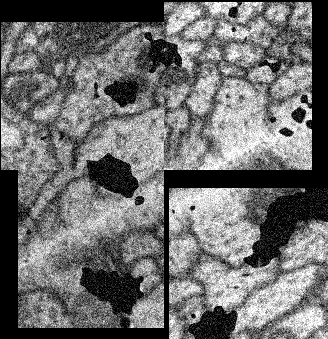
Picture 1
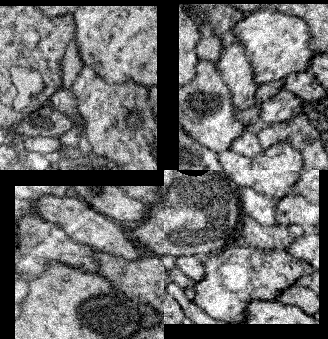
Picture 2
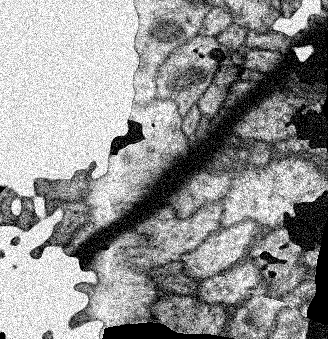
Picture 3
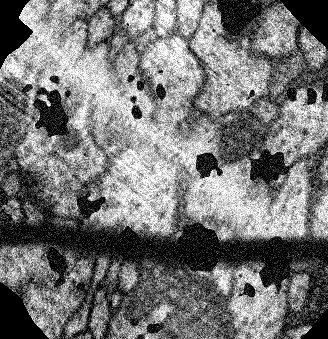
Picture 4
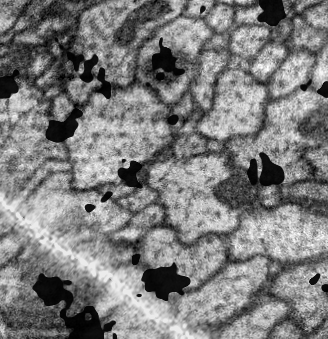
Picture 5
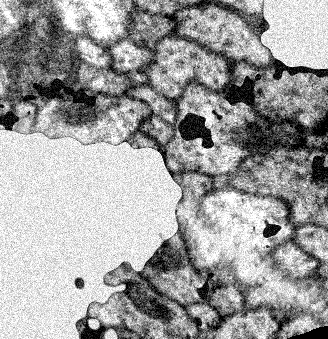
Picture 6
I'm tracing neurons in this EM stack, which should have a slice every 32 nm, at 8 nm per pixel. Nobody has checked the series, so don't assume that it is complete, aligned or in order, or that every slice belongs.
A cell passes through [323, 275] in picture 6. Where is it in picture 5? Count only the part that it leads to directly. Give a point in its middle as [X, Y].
[303, 36]

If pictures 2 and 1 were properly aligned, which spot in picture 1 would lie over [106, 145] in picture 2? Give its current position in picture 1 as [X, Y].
[93, 63]

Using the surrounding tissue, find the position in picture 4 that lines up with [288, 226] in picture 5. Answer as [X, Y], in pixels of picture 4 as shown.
[300, 123]

